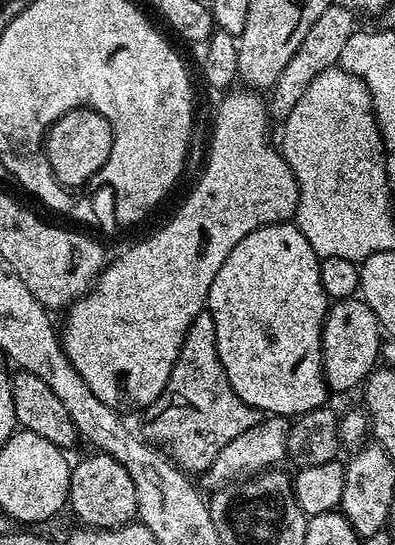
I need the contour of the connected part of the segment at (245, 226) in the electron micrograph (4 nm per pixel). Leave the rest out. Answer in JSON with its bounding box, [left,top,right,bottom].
[61,89,299,411]

